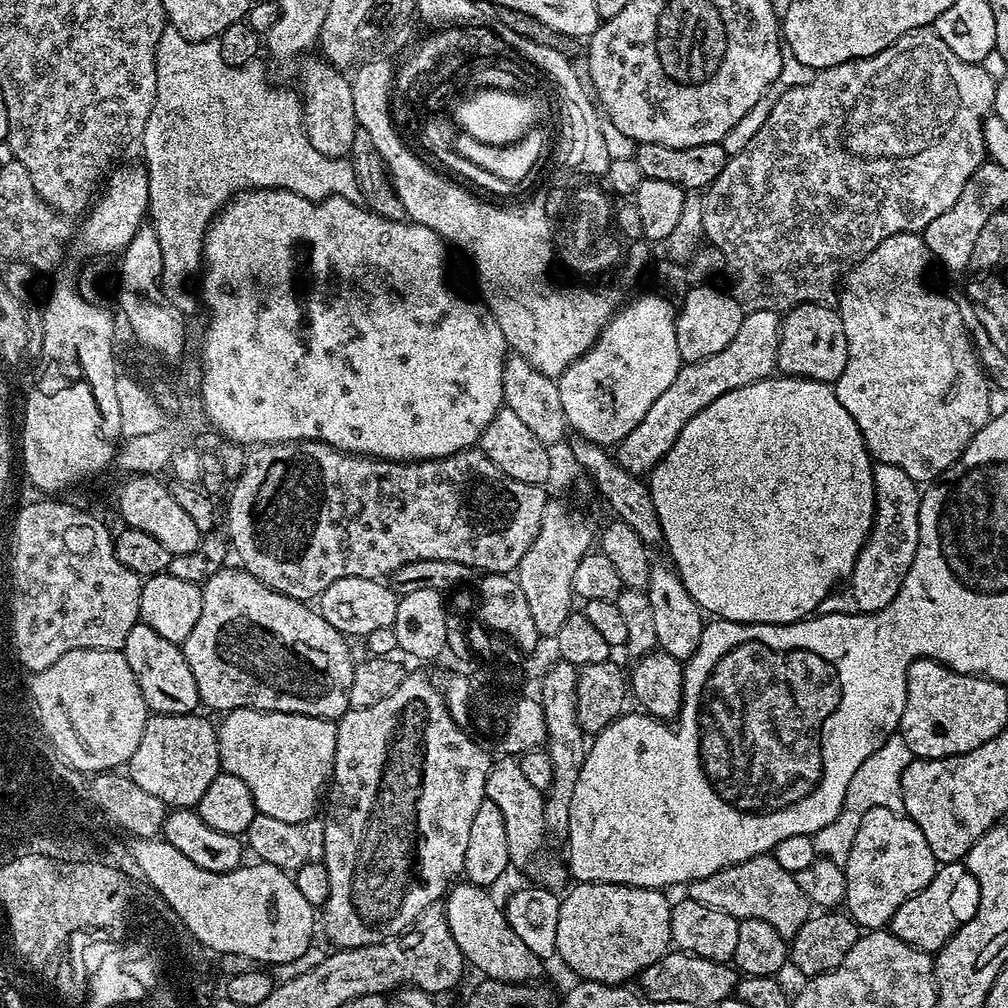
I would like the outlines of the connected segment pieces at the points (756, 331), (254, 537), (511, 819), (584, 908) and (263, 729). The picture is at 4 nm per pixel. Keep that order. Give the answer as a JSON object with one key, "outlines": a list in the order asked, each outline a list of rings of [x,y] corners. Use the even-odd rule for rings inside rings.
{"outlines":[[[[745,312],[738,334],[734,334],[734,339],[724,349],[718,350],[718,354],[702,358],[702,362],[681,363],[678,374],[674,374],[674,382],[666,386],[664,393],[658,394],[654,406],[646,410],[646,418],[642,418],[642,422],[638,422],[638,426],[634,426],[634,430],[620,441],[614,452],[615,459],[634,476],[643,477],[651,473],[670,446],[674,446],[678,434],[682,434],[682,426],[686,426],[694,414],[706,410],[714,398],[722,398],[722,394],[730,394],[730,390],[769,379],[777,371],[780,327],[781,317],[775,312]]],[[[294,440],[282,441],[277,444],[257,444],[244,457],[244,469],[242,474],[231,485],[232,493],[228,496],[228,536],[230,541],[231,551],[240,561],[239,567],[250,573],[254,578],[258,578],[262,583],[267,584],[269,588],[275,592],[286,594],[295,600],[302,600],[305,602],[315,601],[324,591],[326,586],[330,586],[330,582],[334,582],[338,578],[370,578],[371,580],[379,580],[381,578],[391,577],[392,573],[397,568],[402,567],[408,560],[425,560],[426,558],[442,558],[450,562],[462,562],[466,566],[470,566],[477,573],[487,574],[490,572],[502,572],[505,574],[515,573],[519,568],[522,558],[526,554],[526,550],[530,550],[530,546],[534,542],[534,538],[538,538],[538,530],[542,526],[542,514],[546,510],[548,501],[550,499],[549,493],[544,493],[545,489],[538,484],[531,484],[530,482],[518,482],[518,478],[510,478],[510,474],[502,474],[502,470],[498,470],[498,466],[494,466],[494,462],[490,462],[490,458],[486,458],[486,454],[480,451],[479,447],[473,446],[470,448],[463,448],[461,452],[455,452],[449,456],[443,456],[437,460],[409,460],[407,462],[402,460],[380,460],[376,456],[355,456],[353,452],[343,452],[329,444],[323,444],[320,440]]],[[[497,759],[486,778],[484,794],[494,802],[494,806],[498,806],[498,810],[502,810],[502,818],[506,821],[506,846],[510,846],[511,867],[529,872],[536,879],[533,881],[537,885],[551,890],[563,889],[570,880],[567,867],[561,861],[559,864],[552,856],[540,856],[544,848],[544,832],[549,831],[548,817],[544,814],[545,793],[538,791],[523,776],[519,759]]],[[[581,884],[567,889],[568,897],[560,901],[558,914],[557,948],[555,955],[564,959],[580,980],[593,980],[599,984],[623,985],[628,979],[639,977],[646,966],[658,962],[673,947],[670,918],[672,904],[663,891],[654,888],[635,888],[629,884]]],[[[239,708],[221,720],[224,721],[219,721],[216,733],[221,769],[250,786],[257,813],[278,818],[278,822],[313,819],[330,784],[336,724],[317,716],[259,712],[253,708]]]]}

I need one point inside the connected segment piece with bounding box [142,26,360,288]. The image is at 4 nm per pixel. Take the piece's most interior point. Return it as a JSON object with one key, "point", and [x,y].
{"point":[214,130]}

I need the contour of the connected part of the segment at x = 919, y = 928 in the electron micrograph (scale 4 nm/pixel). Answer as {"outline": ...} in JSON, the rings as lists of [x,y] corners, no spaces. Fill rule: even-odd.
{"outline":[[[963,863],[940,864],[932,881],[922,890],[918,890],[918,894],[906,898],[906,902],[902,902],[898,910],[894,910],[890,931],[910,947],[917,948],[920,952],[935,954],[942,946],[946,946],[946,942],[950,942],[961,924],[974,918],[979,897],[978,882],[969,874]]]}

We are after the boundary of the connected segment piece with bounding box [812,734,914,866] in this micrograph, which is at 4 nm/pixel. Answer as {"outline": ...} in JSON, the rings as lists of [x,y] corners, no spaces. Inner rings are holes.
{"outline":[[[893,734],[881,748],[870,754],[870,758],[866,758],[866,762],[862,762],[862,766],[858,766],[854,778],[850,778],[850,786],[846,786],[844,808],[838,814],[838,818],[834,818],[830,826],[822,826],[822,830],[818,830],[812,836],[817,857],[843,866],[846,858],[850,858],[850,846],[854,842],[854,834],[858,834],[858,826],[862,823],[862,814],[866,814],[866,810],[889,808],[895,812],[903,812],[900,783],[906,766],[910,766],[913,758],[910,746],[906,746],[900,735]]]}

